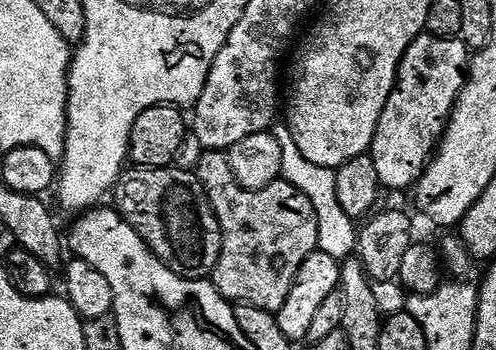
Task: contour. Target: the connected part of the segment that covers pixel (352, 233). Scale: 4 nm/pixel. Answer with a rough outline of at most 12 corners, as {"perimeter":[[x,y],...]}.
{"perimeter":[[278,124],[281,177],[317,214],[319,251],[344,261],[357,251],[355,221],[341,209],[335,171],[304,158]]}

